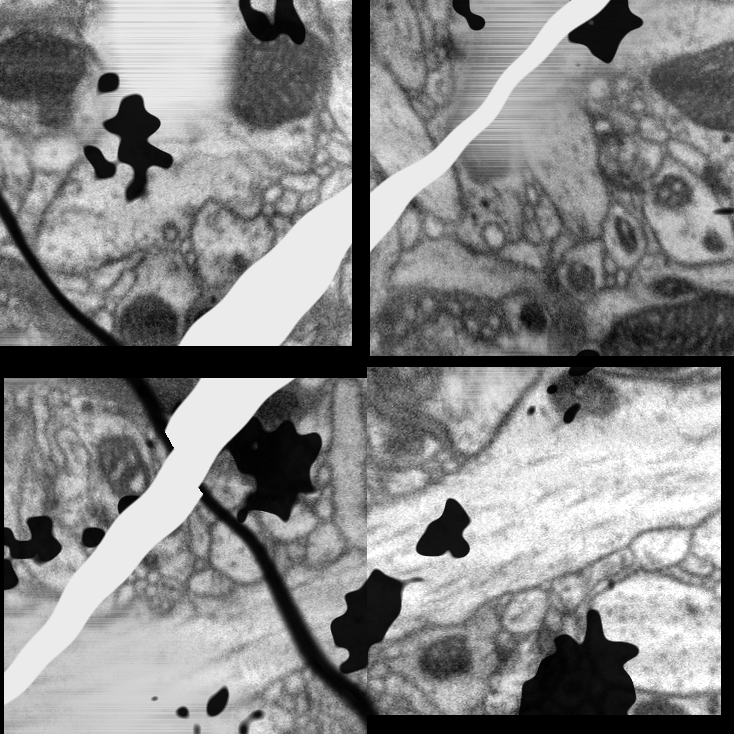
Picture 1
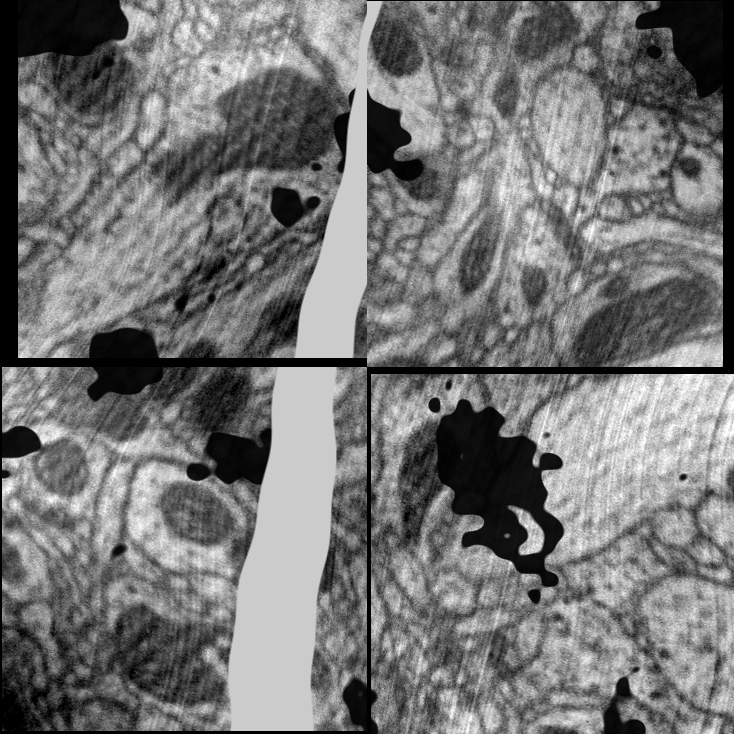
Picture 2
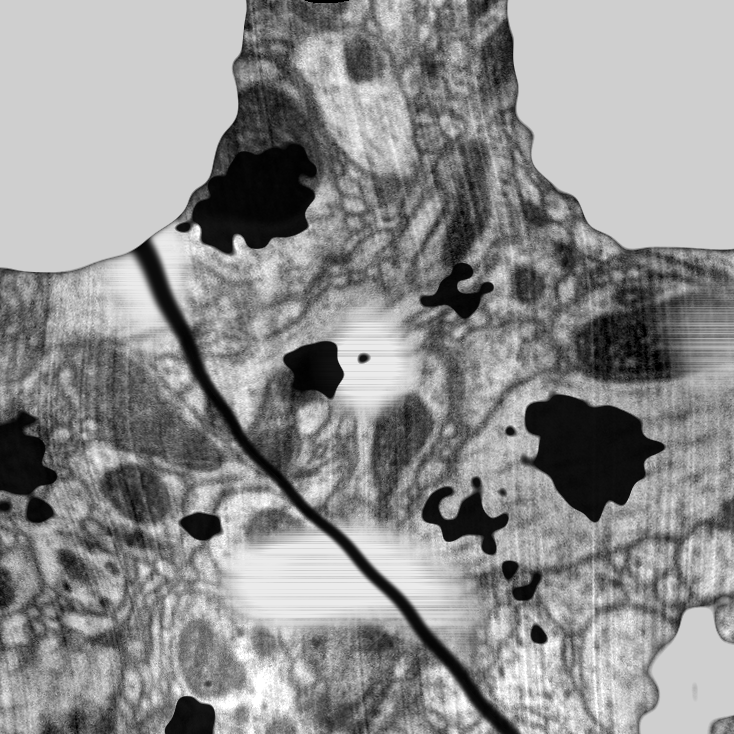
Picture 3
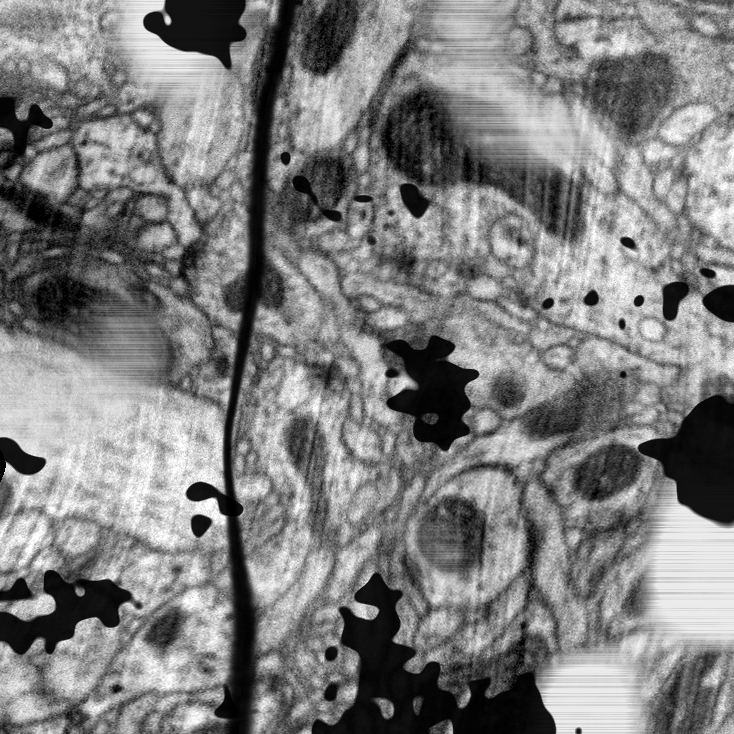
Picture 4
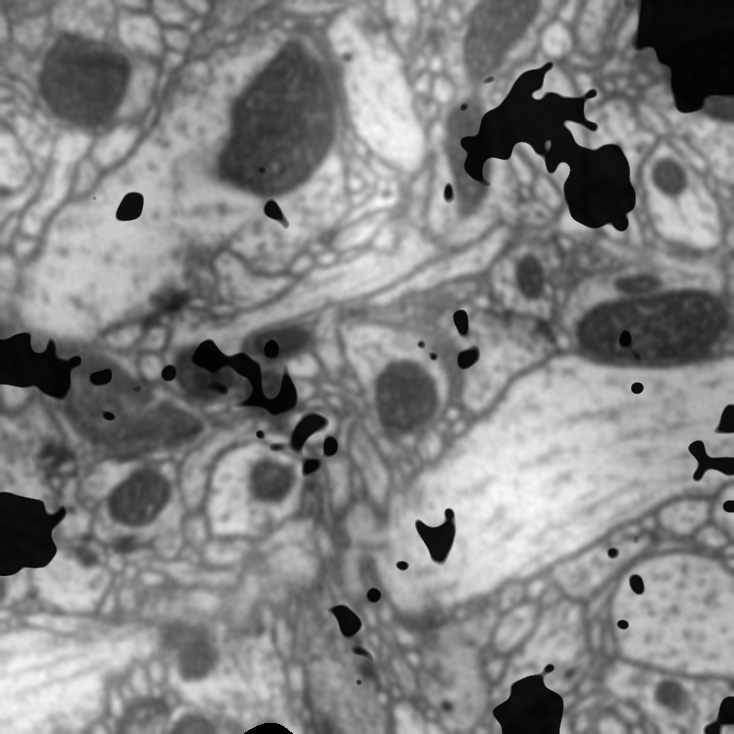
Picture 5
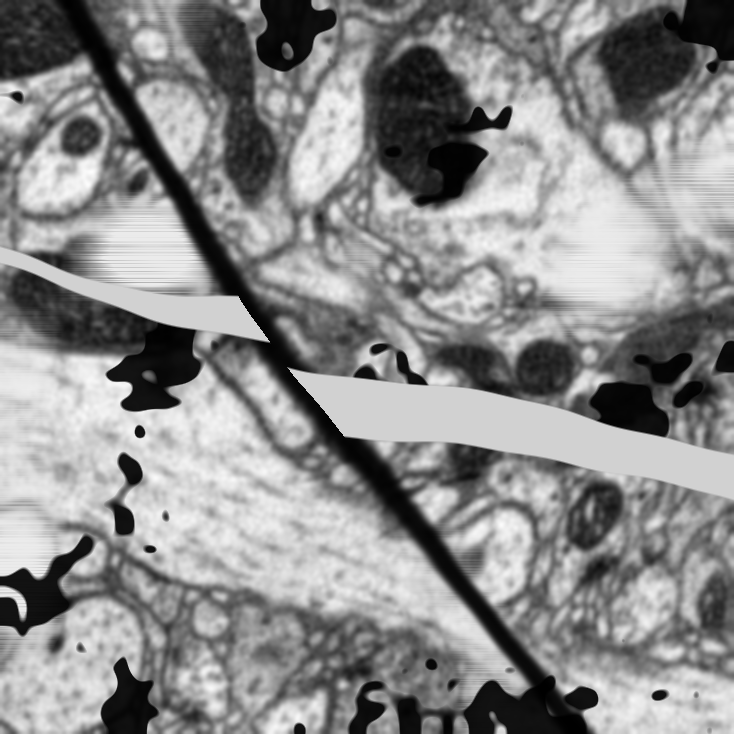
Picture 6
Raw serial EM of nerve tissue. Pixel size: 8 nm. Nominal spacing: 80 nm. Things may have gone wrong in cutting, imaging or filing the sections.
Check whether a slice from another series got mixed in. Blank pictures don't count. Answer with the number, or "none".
none

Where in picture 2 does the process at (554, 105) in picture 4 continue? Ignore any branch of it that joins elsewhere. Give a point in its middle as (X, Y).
(153, 117)

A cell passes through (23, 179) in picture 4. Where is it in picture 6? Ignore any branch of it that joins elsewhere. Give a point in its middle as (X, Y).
(62, 173)

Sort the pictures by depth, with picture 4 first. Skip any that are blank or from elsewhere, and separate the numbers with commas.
4, 2, 3, 5, 6, 1

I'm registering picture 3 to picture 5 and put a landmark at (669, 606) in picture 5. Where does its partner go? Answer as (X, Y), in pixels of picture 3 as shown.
(624, 672)

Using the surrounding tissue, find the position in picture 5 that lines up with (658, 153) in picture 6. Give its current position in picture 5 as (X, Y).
(68, 168)

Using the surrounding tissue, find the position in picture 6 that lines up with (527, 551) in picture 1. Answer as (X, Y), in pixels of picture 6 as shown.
(213, 552)

